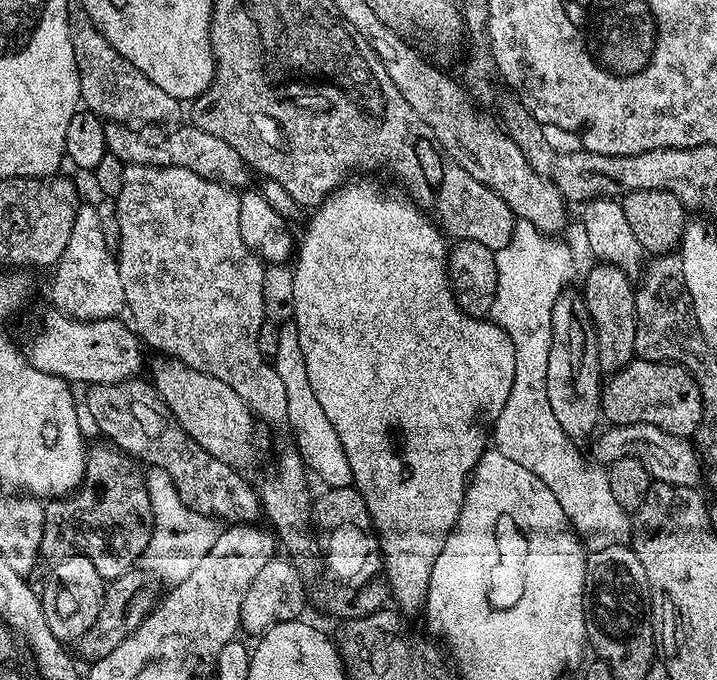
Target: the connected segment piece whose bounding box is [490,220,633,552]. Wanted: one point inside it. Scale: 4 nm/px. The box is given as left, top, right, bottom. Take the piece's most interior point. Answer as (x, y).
(534, 267)

